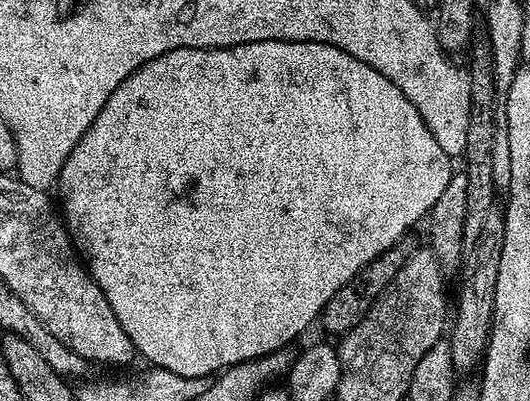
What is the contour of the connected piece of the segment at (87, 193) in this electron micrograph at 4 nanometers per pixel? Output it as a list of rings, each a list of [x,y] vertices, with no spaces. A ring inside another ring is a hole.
[[[260,40],[212,50],[178,48],[145,62],[138,69],[138,73],[128,75],[120,84],[120,88],[116,88],[116,92],[112,92],[112,96],[108,96],[104,108],[100,108],[96,120],[92,120],[88,132],[84,132],[84,136],[80,136],[76,148],[72,148],[68,160],[64,160],[64,168],[58,174],[56,191],[58,190],[59,196],[62,197],[60,214],[77,253],[84,259],[90,277],[98,283],[101,290],[106,291],[108,304],[112,304],[112,312],[116,312],[116,320],[120,320],[120,328],[124,328],[124,332],[128,332],[128,340],[132,340],[135,351],[141,357],[143,354],[150,361],[149,365],[159,370],[176,372],[176,376],[209,378],[230,366],[236,366],[253,358],[263,358],[265,354],[287,349],[294,344],[290,342],[296,341],[313,322],[315,325],[319,321],[322,309],[326,307],[328,300],[332,300],[332,296],[336,296],[336,292],[340,292],[340,288],[344,288],[344,284],[348,284],[348,280],[355,278],[372,258],[380,257],[385,250],[392,248],[397,242],[403,241],[409,235],[406,233],[421,218],[423,221],[429,215],[436,200],[440,200],[440,195],[444,193],[444,186],[451,182],[451,176],[454,173],[451,162],[453,162],[451,155],[446,154],[444,148],[440,148],[440,144],[436,144],[436,136],[432,136],[432,132],[428,132],[428,124],[424,124],[424,120],[418,117],[412,100],[408,100],[404,96],[404,92],[400,88],[396,88],[396,84],[392,80],[388,80],[386,74],[376,72],[376,68],[364,64],[362,58],[348,56],[346,50],[323,42]]]

